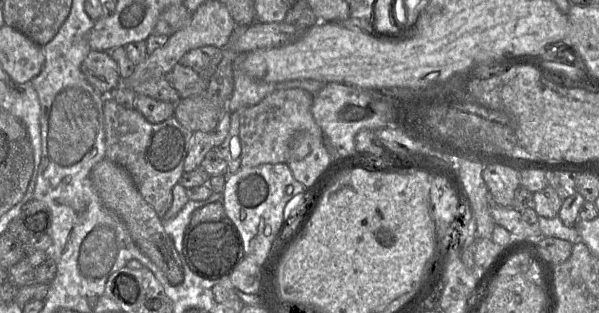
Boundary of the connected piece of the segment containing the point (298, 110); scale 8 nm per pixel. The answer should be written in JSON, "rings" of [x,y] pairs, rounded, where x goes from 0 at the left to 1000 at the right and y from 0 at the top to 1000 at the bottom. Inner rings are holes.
{"rings":[[[501,281],[472,284],[451,297],[431,332],[401,345],[402,534],[479,521],[484,450],[497,422],[514,422],[528,441],[539,441],[539,422],[519,361],[523,307]]]}

